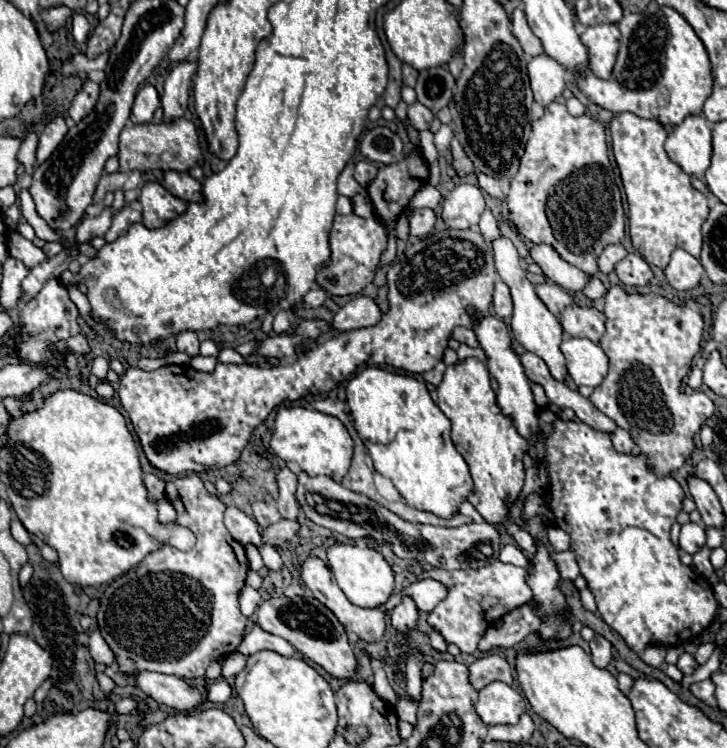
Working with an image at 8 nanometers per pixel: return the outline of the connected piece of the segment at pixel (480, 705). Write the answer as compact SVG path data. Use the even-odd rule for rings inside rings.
M494 681L478 693L476 713L486 725L514 725L524 709L526 699L502 681Z

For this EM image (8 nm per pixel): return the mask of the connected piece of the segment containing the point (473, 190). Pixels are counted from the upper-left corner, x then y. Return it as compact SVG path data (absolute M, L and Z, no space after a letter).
M460 183L442 203L442 221L452 229L470 229L486 209L482 191L476 185Z

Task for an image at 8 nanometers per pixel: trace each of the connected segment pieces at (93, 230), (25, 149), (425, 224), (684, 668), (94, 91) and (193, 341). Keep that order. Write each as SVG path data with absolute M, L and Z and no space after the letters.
M104 207L104 211L96 217L84 217L76 229L76 241L86 243L92 237L104 237L110 223L112 223L112 209L110 207Z
M30 133L18 151L18 161L24 165L26 171L32 171L32 165L36 161L36 147L38 147L38 135Z
M416 209L410 213L408 223L410 223L410 235L426 237L436 223L436 215L432 209Z
M682 653L680 659L678 659L678 669L684 673L684 675L690 675L694 671L694 667L698 667L698 663L694 661L694 657L690 653Z
M86 81L82 85L80 93L76 93L76 97L70 105L70 111L68 111L70 117L74 119L74 123L78 123L82 117L86 117L94 109L94 105L98 101L98 91L100 91L98 85L94 85L92 81Z
M184 331L176 337L176 351L180 351L180 353L196 357L198 347L200 347L200 343L198 343L198 337L196 337L194 331Z

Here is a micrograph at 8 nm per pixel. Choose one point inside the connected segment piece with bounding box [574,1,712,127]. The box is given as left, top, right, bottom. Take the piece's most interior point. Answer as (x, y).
(662, 72)

